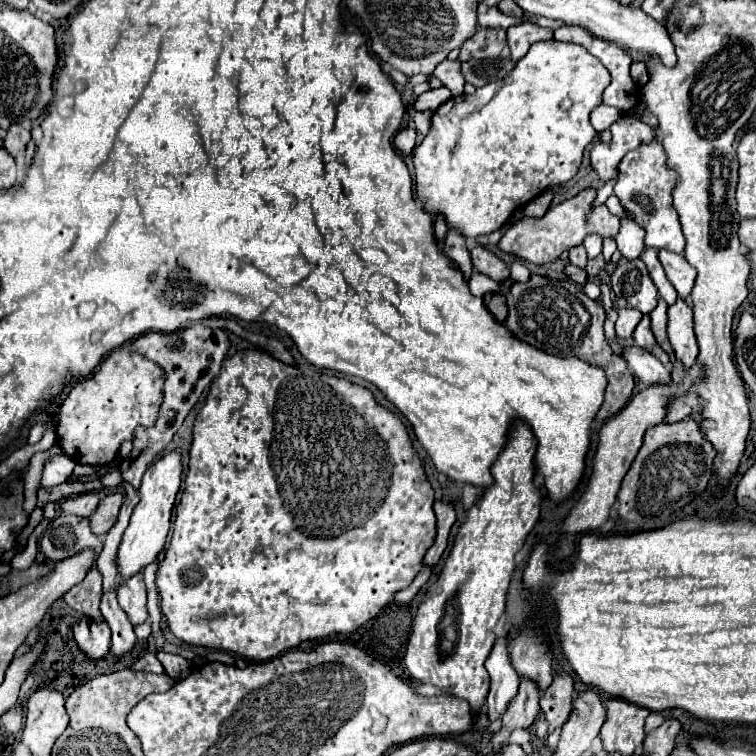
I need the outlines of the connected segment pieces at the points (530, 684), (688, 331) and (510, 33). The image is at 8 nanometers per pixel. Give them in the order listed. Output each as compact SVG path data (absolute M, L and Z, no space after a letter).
M521 678L517 696L509 702L509 708L501 714L501 730L493 734L489 748L497 748L507 744L509 734L515 728L529 728L535 720L535 716L539 714L539 698L541 698L541 690L537 688L535 680L529 678Z
M677 300L673 306L669 306L669 324L667 334L671 340L671 346L675 350L677 360L691 368L697 360L697 340L693 332L693 310L685 300Z
M521 22L521 24L511 26L507 30L507 44L511 48L511 60L517 62L519 58L523 58L529 52L531 44L549 40L549 38L553 38L553 30L541 28L533 22Z

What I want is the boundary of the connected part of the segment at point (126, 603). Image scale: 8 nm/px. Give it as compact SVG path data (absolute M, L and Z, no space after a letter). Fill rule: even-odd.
M143 572L133 574L117 586L117 598L121 608L127 612L131 624L141 624L147 620L147 588L143 582Z

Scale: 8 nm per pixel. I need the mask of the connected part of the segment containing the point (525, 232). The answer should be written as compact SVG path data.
M583 190L575 198L565 200L555 208L549 208L547 214L541 218L521 218L513 222L499 240L497 248L505 254L513 254L531 264L547 264L559 258L563 250L583 244L583 238L587 234L599 234L601 238L617 236L619 218L613 216L605 204L593 208L593 198L595 198L595 190Z

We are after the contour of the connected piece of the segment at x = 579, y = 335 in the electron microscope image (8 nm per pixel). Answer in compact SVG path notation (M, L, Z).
M531 276L525 284L513 284L509 290L509 316L505 326L521 342L531 344L537 350L555 356L577 356L589 364L605 370L607 390L605 400L595 416L597 422L605 422L617 414L631 398L635 388L635 378L621 358L615 358L609 342L603 334L605 308L599 300L591 300L583 294L583 288L571 280L553 280L543 276Z

